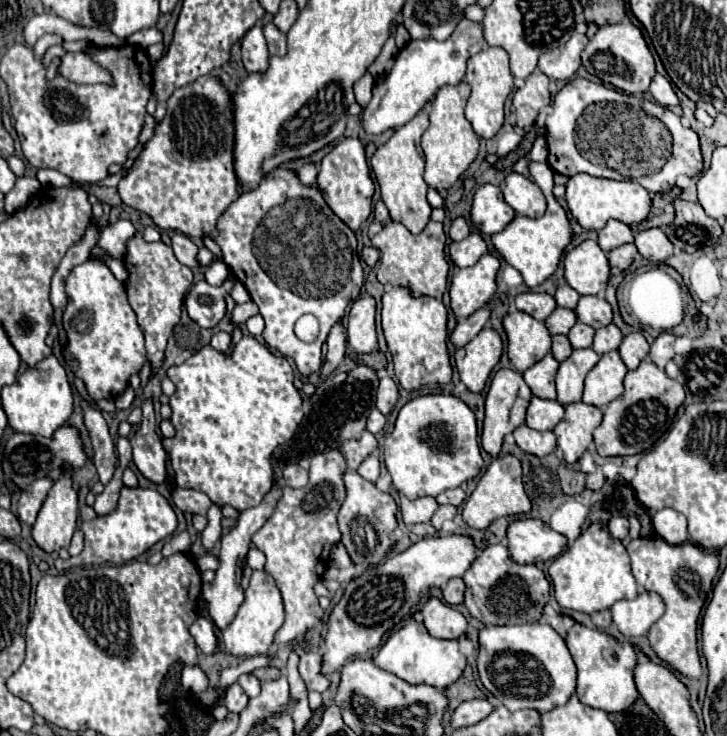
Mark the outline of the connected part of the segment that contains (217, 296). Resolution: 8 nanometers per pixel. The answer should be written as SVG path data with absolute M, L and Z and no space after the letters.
M205 280L197 282L187 296L187 312L201 328L213 328L225 316L225 290Z

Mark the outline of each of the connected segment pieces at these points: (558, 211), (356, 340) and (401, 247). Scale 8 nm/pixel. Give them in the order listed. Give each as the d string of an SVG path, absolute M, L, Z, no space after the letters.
M529 160L529 172L533 182L540 187L547 198L547 212L541 218L527 218L527 216L515 216L507 228L491 236L491 242L495 250L501 254L501 258L513 266L525 280L525 286L533 288L545 282L557 268L561 254L565 246L571 242L571 224L567 218L567 212L559 206L559 202L553 196L554 172L545 162L533 162Z
M367 294L357 298L349 310L347 342L357 354L369 354L377 350L375 300Z
M387 220L383 230L371 242L381 252L381 264L377 270L377 278L381 284L409 286L415 296L443 296L447 288L449 264L445 260L445 232L441 222L429 222L423 232L411 234L401 222Z

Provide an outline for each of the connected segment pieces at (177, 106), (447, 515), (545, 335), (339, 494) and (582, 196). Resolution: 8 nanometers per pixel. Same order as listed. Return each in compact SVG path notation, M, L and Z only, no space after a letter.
M201 76L195 82L177 88L167 100L167 114L159 122L155 136L145 144L129 174L119 182L121 200L153 218L163 230L177 230L191 238L203 238L213 228L225 208L237 200L239 184L233 172L233 112L229 112L227 88L215 76Z
M439 506L439 510L433 514L433 518L431 518L431 524L437 528L437 530L441 530L441 524L445 522L445 520L451 520L451 518L455 518L455 514L457 514L457 508L455 506Z
M511 312L503 318L507 334L507 356L517 372L525 372L551 350L551 334L543 322L525 312Z
M329 450L313 456L309 468L307 490L293 490L289 486L281 488L281 498L271 514L271 518L255 532L253 544L267 556L265 572L273 576L285 606L285 622L275 634L275 644L289 644L295 638L309 632L323 616L317 602L313 586L321 580L329 564L329 552L333 544L341 540L337 528L337 512L345 500L343 472L347 470L345 458L339 450Z
M575 174L569 178L567 182L567 194L565 194L567 206L571 216L587 230L601 230L607 220L615 218L623 224L639 224L647 218L649 210L651 210L651 196L649 192L639 186L637 182L617 182L617 180L603 180L603 178L595 178L589 174Z

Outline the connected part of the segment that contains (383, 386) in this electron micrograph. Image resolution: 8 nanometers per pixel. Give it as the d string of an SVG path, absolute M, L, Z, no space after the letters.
M383 376L377 388L377 410L387 416L395 408L395 404L397 404L397 384L389 376Z

